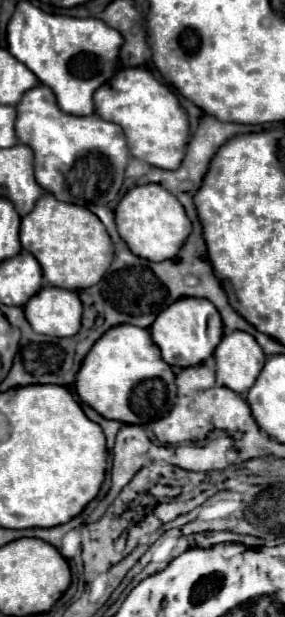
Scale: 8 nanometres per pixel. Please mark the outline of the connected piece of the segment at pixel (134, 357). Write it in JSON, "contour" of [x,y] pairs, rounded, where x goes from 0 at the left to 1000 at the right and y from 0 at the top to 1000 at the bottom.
{"contour":[[[421,527],[372,536],[302,575],[274,608],[274,643],[372,679],[442,689],[519,689],[575,676],[618,650],[618,611],[575,588],[561,566],[533,556],[526,536],[463,527]]]}

